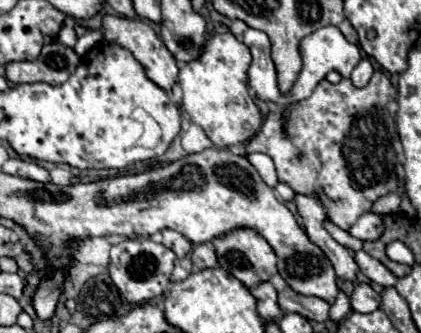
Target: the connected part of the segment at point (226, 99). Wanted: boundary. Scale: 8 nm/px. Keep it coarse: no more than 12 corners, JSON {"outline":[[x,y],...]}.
{"outline":[[210,36],[180,68],[184,110],[218,148],[262,126],[250,50]]}

